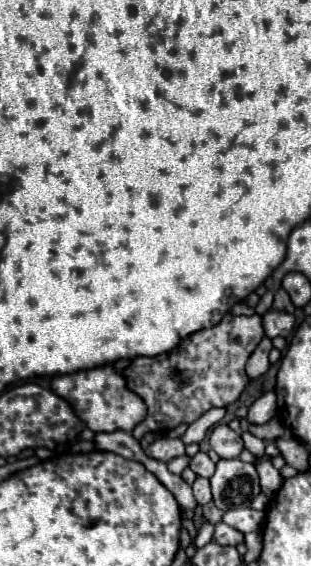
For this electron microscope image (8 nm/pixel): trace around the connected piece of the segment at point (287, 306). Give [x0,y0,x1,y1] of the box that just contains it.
[273,289,291,311]

